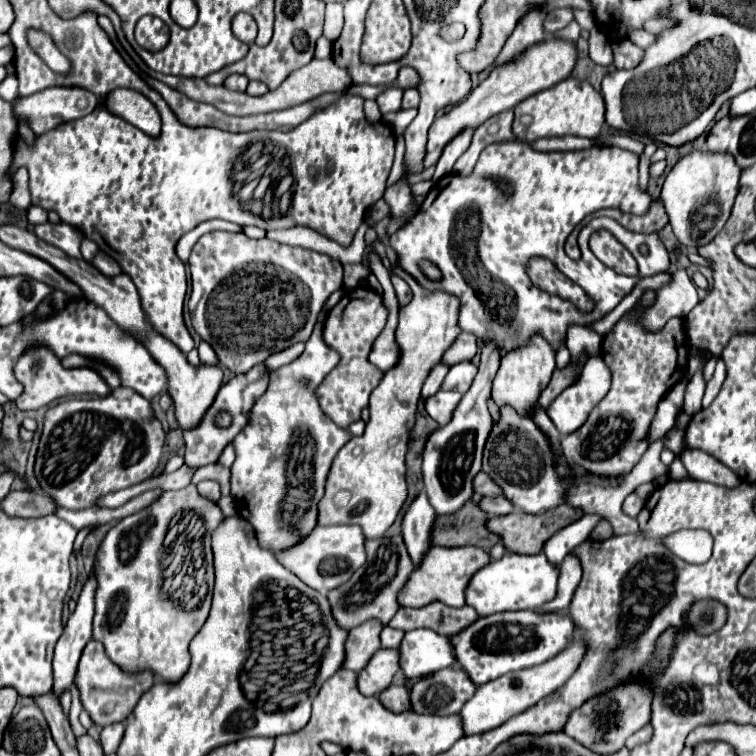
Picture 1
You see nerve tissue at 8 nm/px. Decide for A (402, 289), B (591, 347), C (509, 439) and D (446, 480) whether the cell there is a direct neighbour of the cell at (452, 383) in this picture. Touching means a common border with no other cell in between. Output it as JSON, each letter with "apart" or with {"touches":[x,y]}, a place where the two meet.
{"A":"apart","B":"apart","C":"apart","D":{"touches":[473,380]}}

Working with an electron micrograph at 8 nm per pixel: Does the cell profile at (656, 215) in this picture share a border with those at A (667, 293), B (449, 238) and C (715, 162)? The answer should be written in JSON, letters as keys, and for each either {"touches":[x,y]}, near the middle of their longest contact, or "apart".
{"A":"apart","B":{"touches":[636,232]},"C":{"touches":[665,210]}}

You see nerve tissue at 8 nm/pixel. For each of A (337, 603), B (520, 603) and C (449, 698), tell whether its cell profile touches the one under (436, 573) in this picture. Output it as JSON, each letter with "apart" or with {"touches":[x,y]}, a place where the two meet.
{"A":{"touches":[403,586]},"B":{"touches":[471,578]},"C":"apart"}

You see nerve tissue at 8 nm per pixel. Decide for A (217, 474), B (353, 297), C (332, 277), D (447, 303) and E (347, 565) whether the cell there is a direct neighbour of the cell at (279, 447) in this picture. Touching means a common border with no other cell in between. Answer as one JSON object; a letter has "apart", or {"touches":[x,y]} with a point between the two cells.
{"A":{"touches":[229,481]},"B":{"touches":[327,374]},"C":{"touches":[313,326]},"D":{"touches":[326,479]},"E":{"touches":[297,542]}}

